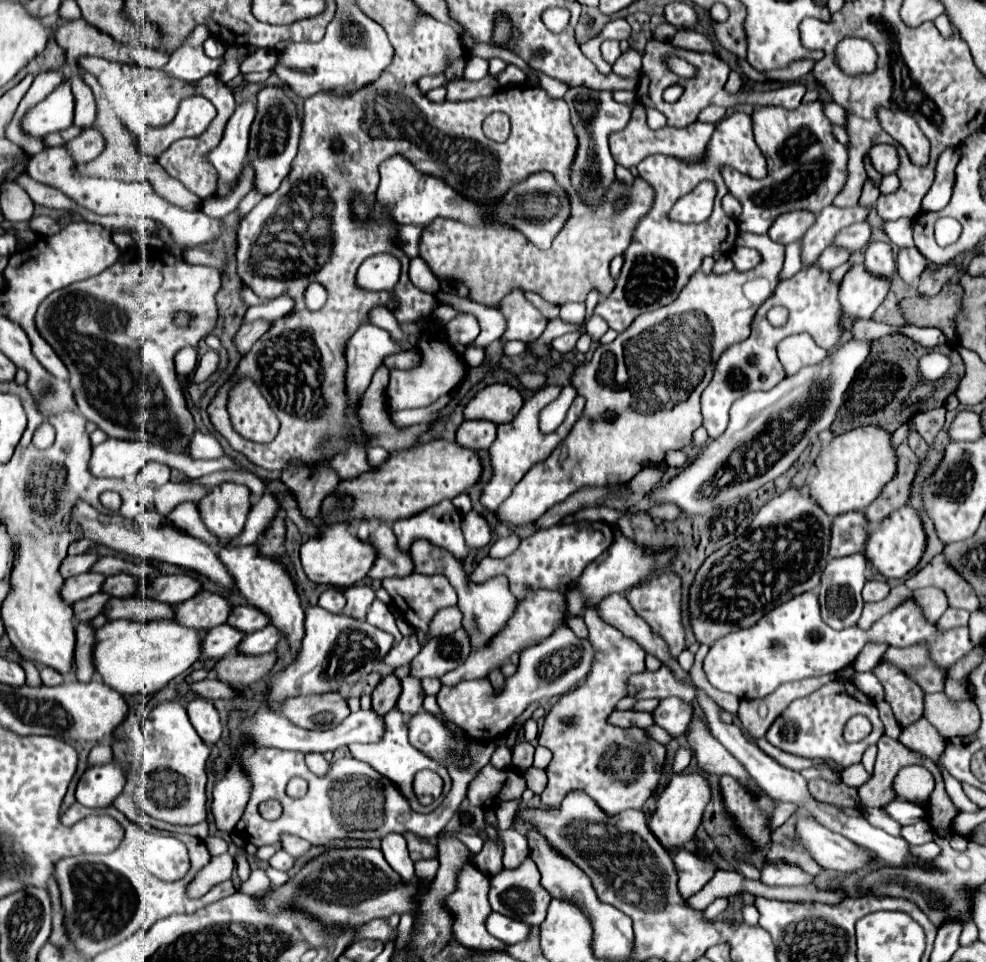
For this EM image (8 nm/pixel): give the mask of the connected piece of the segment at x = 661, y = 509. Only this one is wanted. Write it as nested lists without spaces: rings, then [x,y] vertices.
[[[660,504],[660,506],[654,506],[650,512],[652,512],[652,516],[658,516],[666,522],[674,522],[682,516],[682,510],[676,504]]]

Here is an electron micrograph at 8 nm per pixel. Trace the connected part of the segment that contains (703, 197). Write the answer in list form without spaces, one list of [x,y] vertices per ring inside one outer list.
[[[702,182],[690,194],[682,196],[670,210],[670,218],[678,222],[704,222],[714,204],[714,184]]]

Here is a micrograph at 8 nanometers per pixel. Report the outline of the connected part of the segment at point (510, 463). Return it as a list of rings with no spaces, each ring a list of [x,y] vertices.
[[[542,386],[530,400],[524,402],[524,406],[520,408],[518,416],[512,420],[512,422],[506,422],[506,424],[500,424],[498,426],[498,436],[494,440],[494,444],[490,446],[490,464],[492,464],[492,478],[490,482],[482,488],[480,492],[480,504],[486,508],[486,510],[496,510],[502,500],[506,500],[512,492],[512,488],[520,482],[520,478],[536,464],[536,462],[542,462],[544,458],[548,458],[552,454],[552,450],[568,436],[568,432],[572,430],[572,426],[582,418],[582,412],[584,412],[584,396],[576,396],[568,414],[566,414],[566,420],[550,434],[544,434],[540,428],[538,428],[538,414],[544,406],[548,406],[552,400],[558,398],[558,390],[560,386]]]

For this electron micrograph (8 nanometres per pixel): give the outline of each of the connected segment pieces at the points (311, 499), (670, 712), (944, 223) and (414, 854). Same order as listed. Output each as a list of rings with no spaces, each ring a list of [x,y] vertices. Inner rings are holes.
[[[324,460],[318,466],[320,476],[310,478],[310,468],[286,468],[282,472],[282,482],[298,496],[300,508],[308,520],[318,522],[318,512],[322,500],[336,488],[340,478],[330,468],[330,462]]]
[[[664,698],[660,704],[652,710],[652,718],[658,726],[662,726],[672,738],[678,738],[686,732],[690,718],[692,718],[692,706],[684,704],[682,700]]]
[[[940,218],[936,222],[936,242],[938,246],[948,246],[954,244],[960,238],[960,222],[952,220],[952,218]]]
[[[404,832],[402,836],[406,838],[408,852],[410,852],[410,858],[414,862],[416,860],[432,860],[432,858],[438,858],[438,846],[434,842],[420,840],[420,836],[416,836],[414,832]]]

